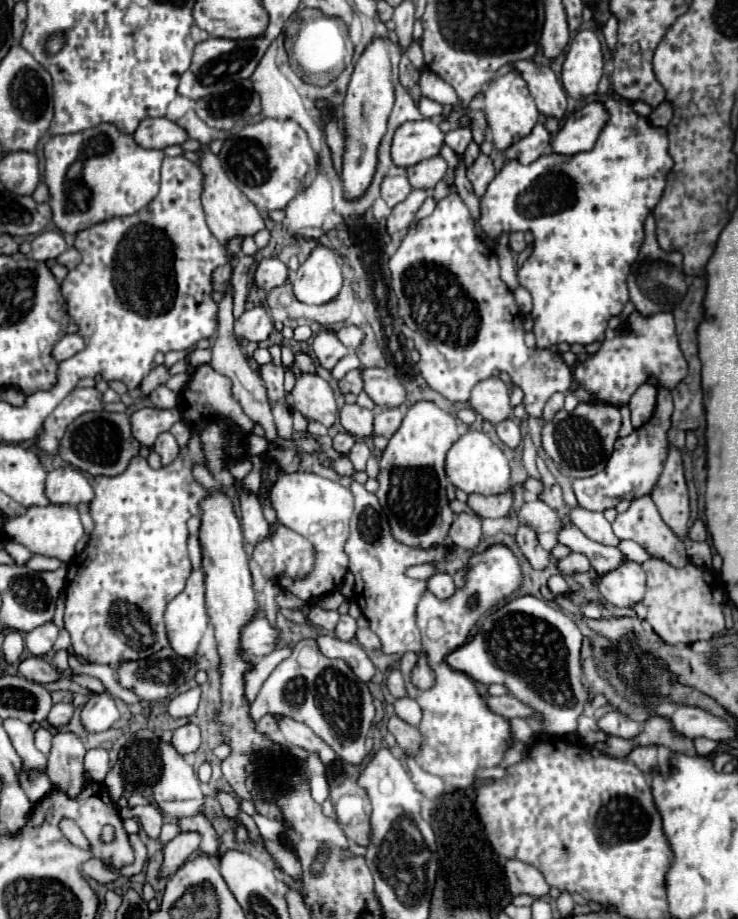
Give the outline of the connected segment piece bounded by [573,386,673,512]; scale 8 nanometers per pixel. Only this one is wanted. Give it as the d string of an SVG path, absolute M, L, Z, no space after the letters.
M659 386L657 388L657 406L655 406L655 414L651 416L651 420L645 422L641 428L633 430L629 436L619 438L615 442L615 450L603 472L589 476L589 478L579 478L573 482L573 490L579 500L579 506L583 506L587 510L603 512L607 508L615 508L619 504L619 500L623 500L623 498L633 500L633 498L651 494L651 490L655 488L655 484L661 476L663 464L667 460L667 452L669 452L667 432L671 428L671 414L673 414L671 392L663 386Z

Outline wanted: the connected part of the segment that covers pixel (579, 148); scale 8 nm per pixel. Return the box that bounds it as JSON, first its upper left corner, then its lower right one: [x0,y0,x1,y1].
[551,100,609,154]

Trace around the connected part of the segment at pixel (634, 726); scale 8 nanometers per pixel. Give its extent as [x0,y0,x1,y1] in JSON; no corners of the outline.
[599,712,641,738]

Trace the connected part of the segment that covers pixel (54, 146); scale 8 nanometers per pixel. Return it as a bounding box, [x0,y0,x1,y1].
[45,124,163,234]

